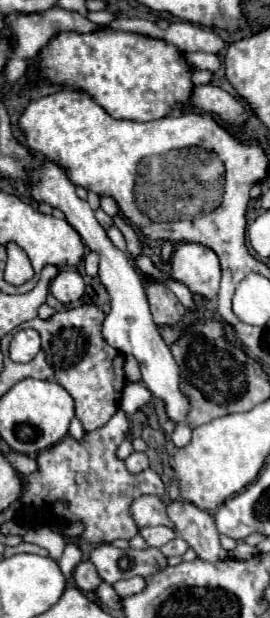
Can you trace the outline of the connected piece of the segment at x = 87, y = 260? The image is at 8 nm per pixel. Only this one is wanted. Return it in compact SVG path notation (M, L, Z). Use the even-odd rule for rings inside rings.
M90 252L84 258L85 272L87 275L92 277L95 277L98 275L99 259L100 257L96 252ZM93 255L95 256L95 258L92 257Z

